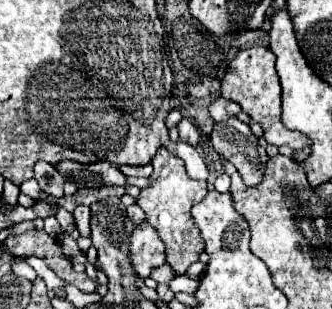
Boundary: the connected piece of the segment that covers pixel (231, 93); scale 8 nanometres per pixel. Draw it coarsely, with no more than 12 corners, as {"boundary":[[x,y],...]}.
{"boundary":[[268,47],[238,51],[222,97],[238,103],[276,147],[304,149],[286,129],[282,91]]}

